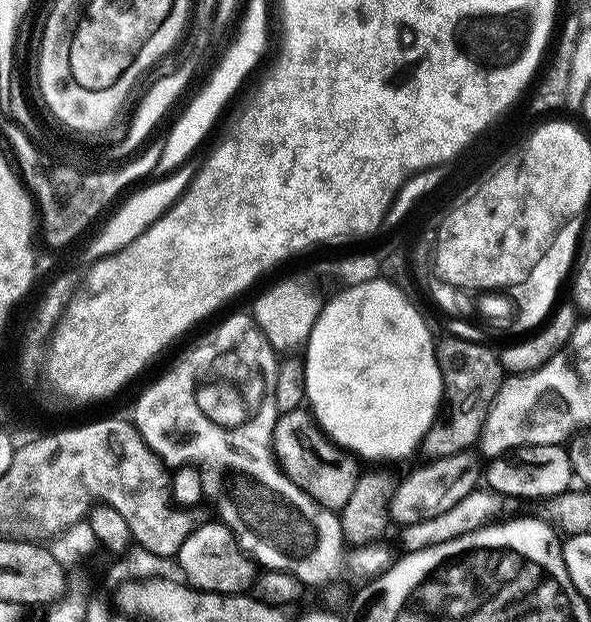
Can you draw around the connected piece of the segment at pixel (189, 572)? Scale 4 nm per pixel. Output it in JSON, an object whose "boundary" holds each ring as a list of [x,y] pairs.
{"boundary":[[[199,522],[184,541],[184,545],[180,545],[176,558],[184,569],[187,583],[201,591],[215,591],[225,595],[241,595],[249,592],[256,578],[254,560],[242,550],[236,537],[226,528],[225,523],[213,522]]]}

